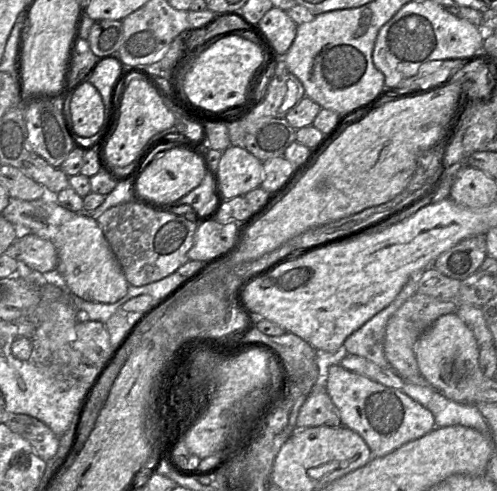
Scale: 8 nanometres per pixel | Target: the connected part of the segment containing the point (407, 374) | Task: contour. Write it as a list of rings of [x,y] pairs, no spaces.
[[[415,294],[391,317],[386,328],[384,353],[391,368],[404,380],[420,375],[415,355],[415,344],[420,336],[441,316],[457,312],[453,301],[439,301],[433,297]]]

